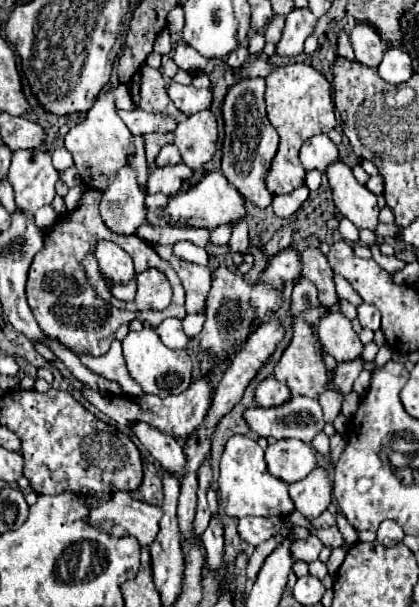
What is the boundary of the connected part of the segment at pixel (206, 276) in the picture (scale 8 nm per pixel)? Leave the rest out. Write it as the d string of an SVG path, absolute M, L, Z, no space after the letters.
M158 246L158 256L168 260L180 276L182 286L186 290L186 312L188 314L204 312L204 300L210 290L210 268L180 260L172 252L172 246Z

